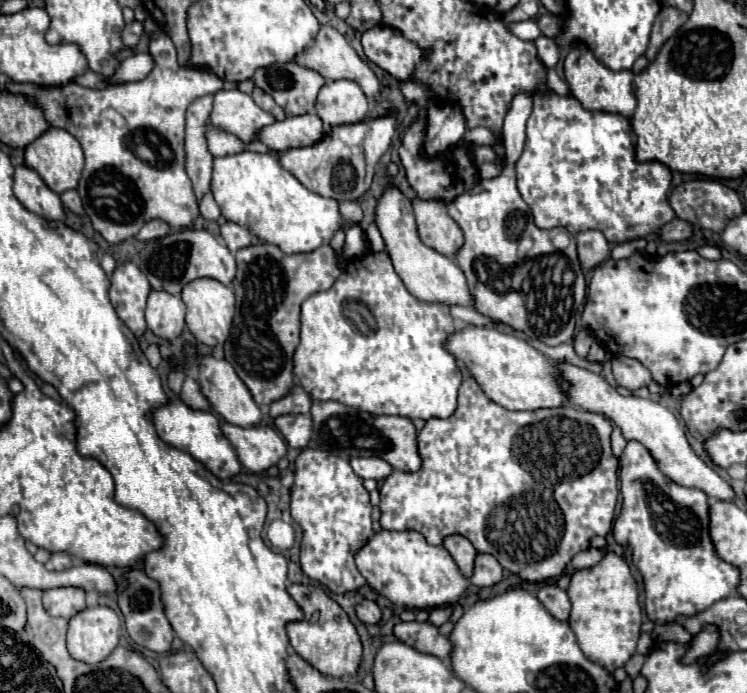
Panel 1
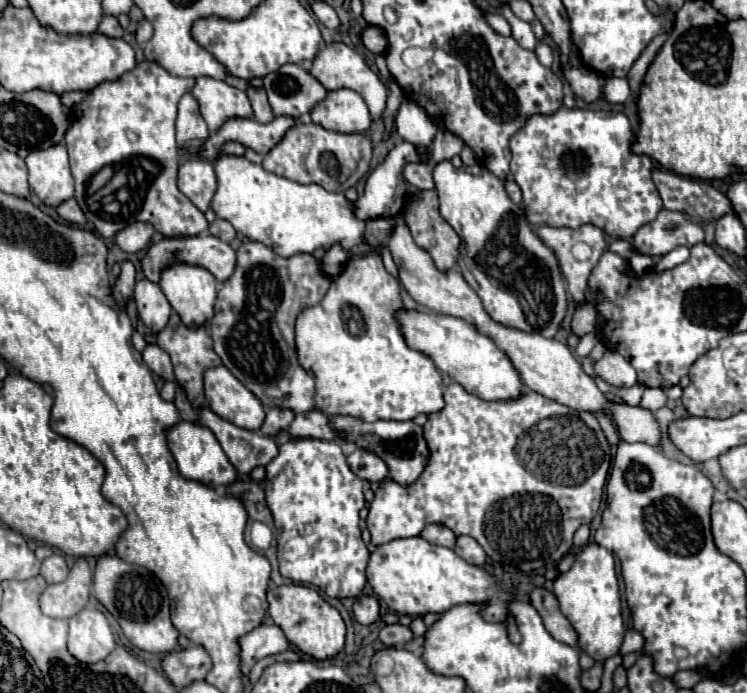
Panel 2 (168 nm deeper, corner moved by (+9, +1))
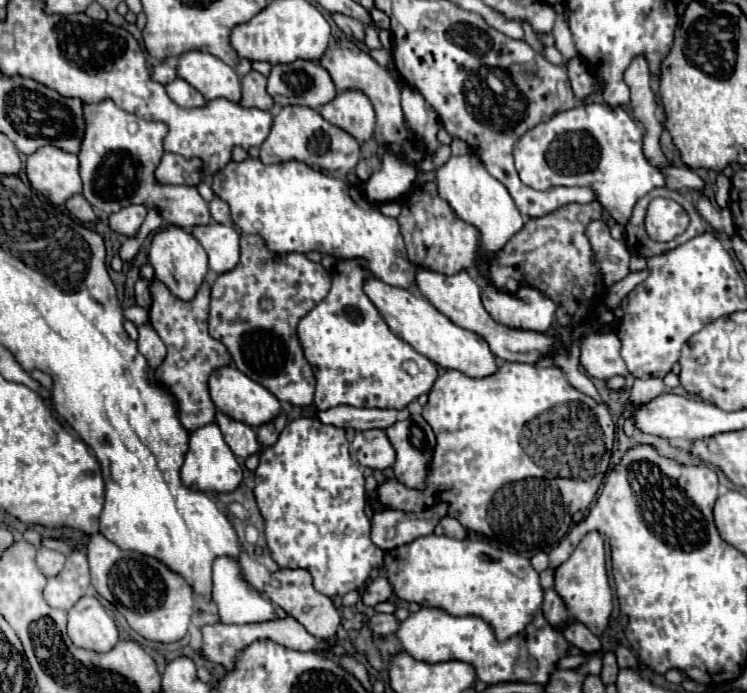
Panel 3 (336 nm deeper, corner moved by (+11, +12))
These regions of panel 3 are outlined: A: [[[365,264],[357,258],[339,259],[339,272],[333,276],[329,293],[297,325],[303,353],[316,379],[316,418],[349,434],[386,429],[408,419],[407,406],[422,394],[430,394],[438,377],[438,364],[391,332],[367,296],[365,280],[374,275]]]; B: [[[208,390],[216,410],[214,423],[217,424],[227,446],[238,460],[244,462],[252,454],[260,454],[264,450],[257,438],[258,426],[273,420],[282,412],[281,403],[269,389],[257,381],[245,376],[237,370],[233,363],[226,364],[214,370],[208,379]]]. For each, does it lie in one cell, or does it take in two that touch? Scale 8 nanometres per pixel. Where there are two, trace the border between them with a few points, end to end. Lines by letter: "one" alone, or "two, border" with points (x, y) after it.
A: two, border (406, 409), (355, 407), (348, 404), (339, 404), (318, 410)
B: two, border (218, 411), (244, 421), (255, 429)

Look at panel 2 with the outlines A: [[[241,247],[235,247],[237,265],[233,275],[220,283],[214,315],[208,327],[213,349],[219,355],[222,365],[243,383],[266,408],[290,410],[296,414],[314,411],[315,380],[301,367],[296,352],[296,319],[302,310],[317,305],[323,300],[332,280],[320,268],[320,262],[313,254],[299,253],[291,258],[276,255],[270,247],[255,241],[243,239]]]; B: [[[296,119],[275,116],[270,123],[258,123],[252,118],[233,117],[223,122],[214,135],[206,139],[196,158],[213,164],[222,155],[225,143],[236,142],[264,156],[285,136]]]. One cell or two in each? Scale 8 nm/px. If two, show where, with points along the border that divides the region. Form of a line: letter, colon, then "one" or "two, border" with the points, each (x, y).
A: one
B: one

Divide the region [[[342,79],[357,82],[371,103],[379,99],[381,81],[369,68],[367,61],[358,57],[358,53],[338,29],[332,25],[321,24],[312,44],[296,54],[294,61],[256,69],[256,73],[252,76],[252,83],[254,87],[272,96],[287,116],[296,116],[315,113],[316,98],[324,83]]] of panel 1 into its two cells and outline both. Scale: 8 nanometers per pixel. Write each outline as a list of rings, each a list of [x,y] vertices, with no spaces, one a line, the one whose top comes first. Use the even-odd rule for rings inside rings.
[[[321,24],[312,44],[296,54],[294,62],[305,68],[316,70],[326,81],[353,80],[359,84],[371,103],[379,99],[381,81],[375,76],[373,70],[369,68],[367,61],[358,57],[358,53],[350,46],[346,37],[332,25]]]
[[[289,61],[256,69],[252,83],[272,96],[287,116],[315,113],[319,90],[327,82],[316,70]]]

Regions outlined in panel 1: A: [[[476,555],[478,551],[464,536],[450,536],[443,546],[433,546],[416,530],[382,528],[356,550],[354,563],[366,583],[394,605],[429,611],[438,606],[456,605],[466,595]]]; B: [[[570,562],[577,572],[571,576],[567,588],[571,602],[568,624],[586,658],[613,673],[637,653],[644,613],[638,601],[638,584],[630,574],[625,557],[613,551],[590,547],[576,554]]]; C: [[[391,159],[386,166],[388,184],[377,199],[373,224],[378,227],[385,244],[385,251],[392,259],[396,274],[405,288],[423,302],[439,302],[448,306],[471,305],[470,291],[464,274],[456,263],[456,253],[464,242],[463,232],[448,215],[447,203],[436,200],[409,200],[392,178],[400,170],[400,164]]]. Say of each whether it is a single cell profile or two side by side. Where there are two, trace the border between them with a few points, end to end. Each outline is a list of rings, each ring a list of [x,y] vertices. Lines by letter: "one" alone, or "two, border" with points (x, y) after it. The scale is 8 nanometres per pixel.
A: two, border (443, 544), (455, 566), (468, 579)
B: two, border (605, 551), (597, 563), (581, 568), (577, 572)
C: two, border (411, 200), (410, 203), (418, 237), (426, 245), (445, 255), (454, 257)

